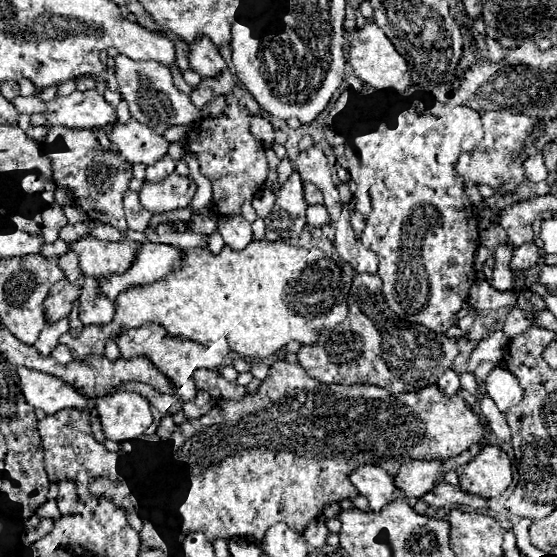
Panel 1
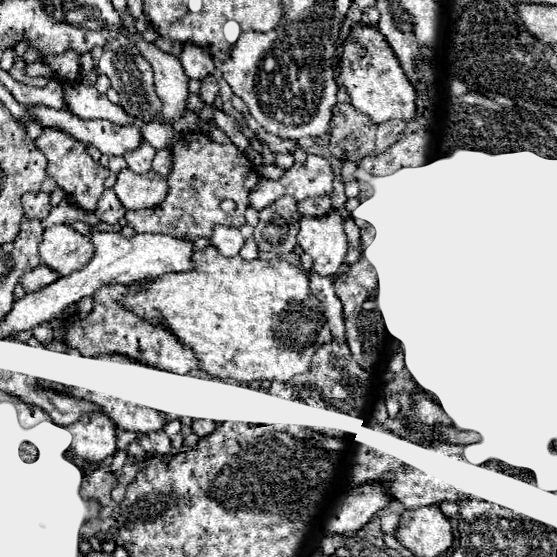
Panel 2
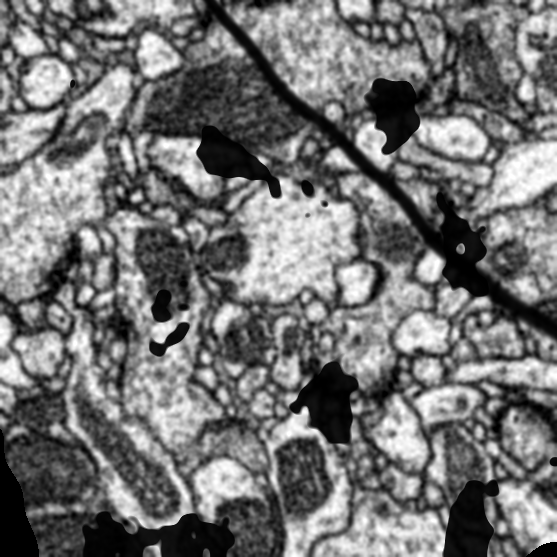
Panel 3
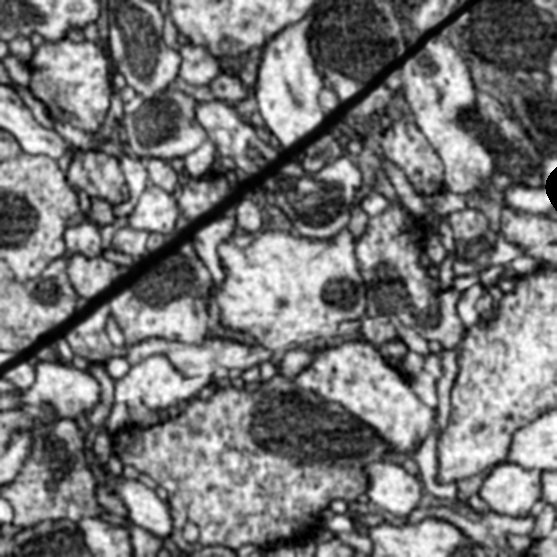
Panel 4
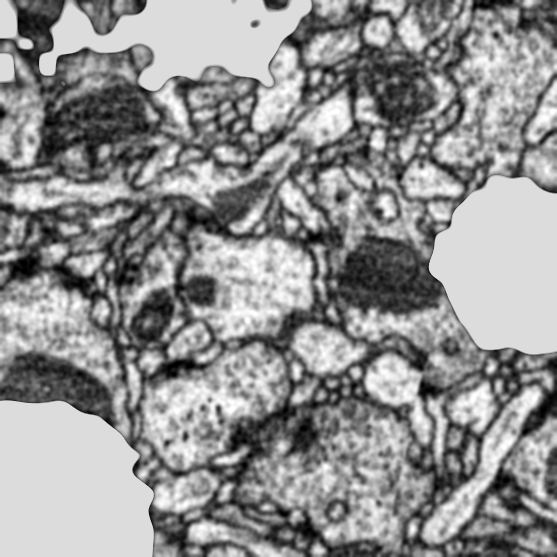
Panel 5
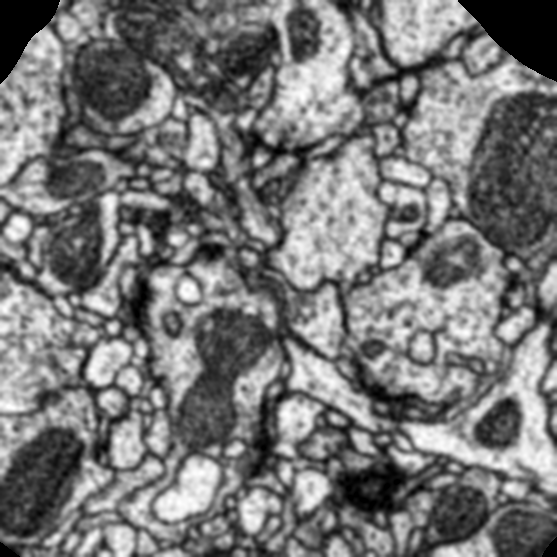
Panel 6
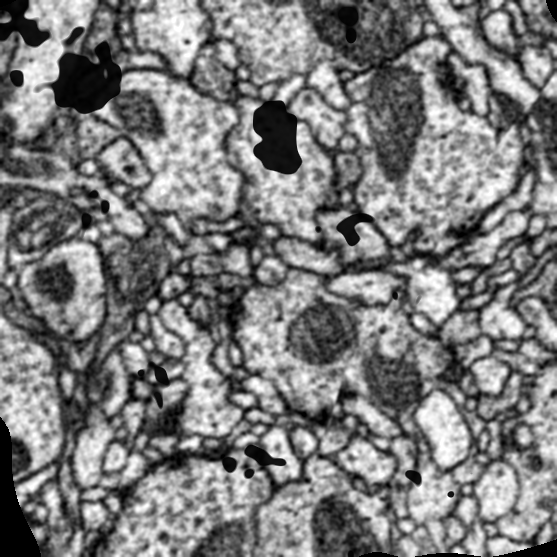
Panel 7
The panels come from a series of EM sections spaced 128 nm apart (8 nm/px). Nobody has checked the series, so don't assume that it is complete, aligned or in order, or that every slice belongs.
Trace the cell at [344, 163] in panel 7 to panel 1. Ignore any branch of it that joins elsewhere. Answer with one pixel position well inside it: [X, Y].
[348, 243]

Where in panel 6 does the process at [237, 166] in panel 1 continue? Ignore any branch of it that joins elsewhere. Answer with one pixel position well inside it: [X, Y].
[231, 338]

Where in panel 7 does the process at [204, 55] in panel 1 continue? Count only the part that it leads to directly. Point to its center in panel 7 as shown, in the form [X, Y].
[115, 460]

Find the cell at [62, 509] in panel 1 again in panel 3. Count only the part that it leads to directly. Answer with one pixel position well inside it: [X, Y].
[429, 31]

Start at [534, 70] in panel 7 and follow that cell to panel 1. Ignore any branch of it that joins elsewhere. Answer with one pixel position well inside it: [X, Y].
[289, 547]

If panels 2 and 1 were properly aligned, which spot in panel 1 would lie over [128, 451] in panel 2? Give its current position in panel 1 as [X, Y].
[188, 399]

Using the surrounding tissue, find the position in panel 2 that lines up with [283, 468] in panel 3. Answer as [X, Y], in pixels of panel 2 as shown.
[302, 97]

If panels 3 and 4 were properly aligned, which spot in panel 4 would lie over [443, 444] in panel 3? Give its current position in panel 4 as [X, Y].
[161, 97]

